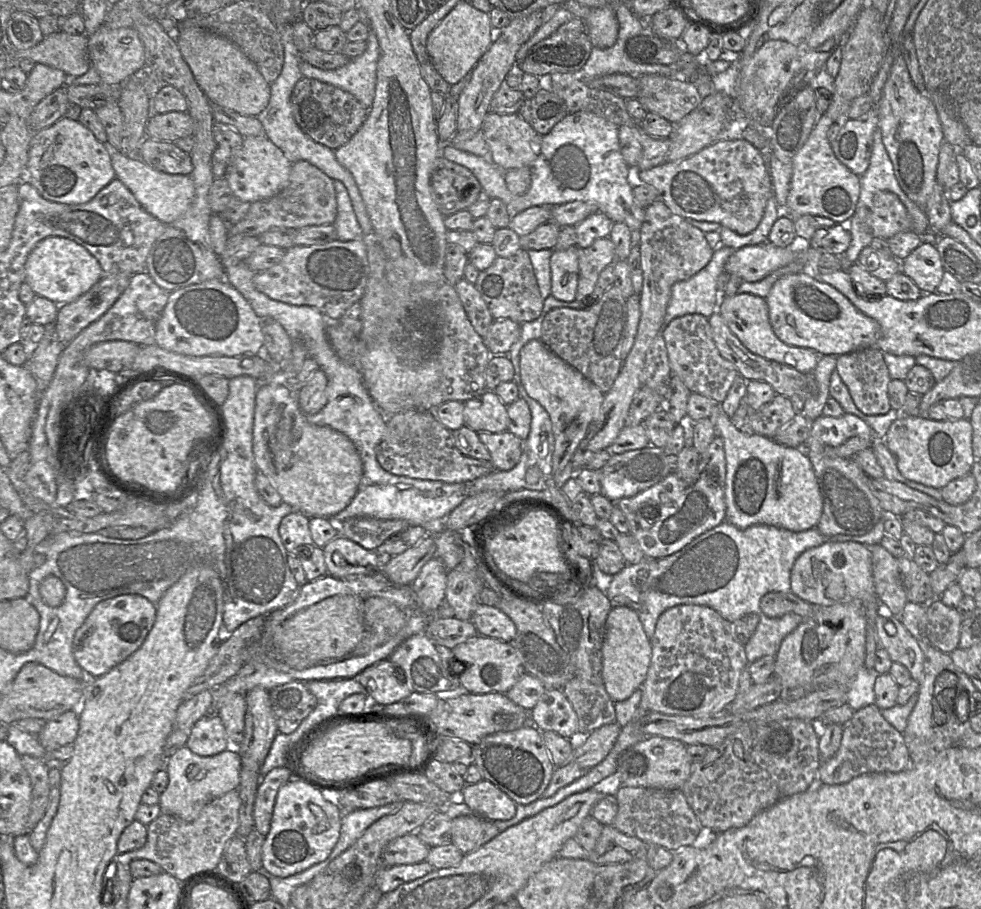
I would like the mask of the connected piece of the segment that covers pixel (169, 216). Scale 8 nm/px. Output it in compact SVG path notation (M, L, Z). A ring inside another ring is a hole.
M111 150L111 163L116 178L125 184L148 213L166 225L181 217L193 201L195 185L190 175L155 170L139 157L128 157L119 150Z

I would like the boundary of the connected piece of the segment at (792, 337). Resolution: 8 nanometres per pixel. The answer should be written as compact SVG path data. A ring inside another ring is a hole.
M805 272L777 280L765 300L774 333L790 346L810 348L820 355L840 356L876 347L881 337L881 327L876 320L860 312L834 287L817 281Z

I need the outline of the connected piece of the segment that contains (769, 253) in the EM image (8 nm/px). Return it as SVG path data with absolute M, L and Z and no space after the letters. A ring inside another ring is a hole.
M795 239L788 247L778 247L770 242L744 246L732 253L724 270L740 276L744 282L757 282L792 262L803 262L805 271L818 269L818 262L824 252L810 247L809 241Z

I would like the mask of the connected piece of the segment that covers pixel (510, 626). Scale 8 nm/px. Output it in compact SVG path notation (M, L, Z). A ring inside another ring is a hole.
M478 602L470 619L479 635L511 642L517 633L514 622L501 610Z

